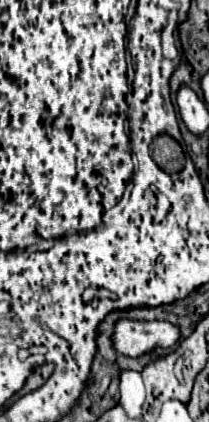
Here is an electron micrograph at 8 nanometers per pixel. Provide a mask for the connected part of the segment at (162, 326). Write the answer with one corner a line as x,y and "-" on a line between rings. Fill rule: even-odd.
118,319
112,331
114,349
128,357
140,357
154,347
172,347
178,339
178,327
168,321

